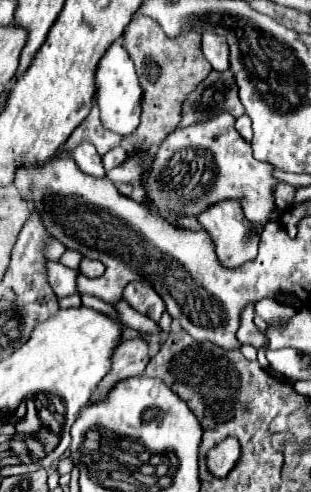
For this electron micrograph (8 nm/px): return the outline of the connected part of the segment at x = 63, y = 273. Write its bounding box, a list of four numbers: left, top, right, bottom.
[47,261,77,297]

